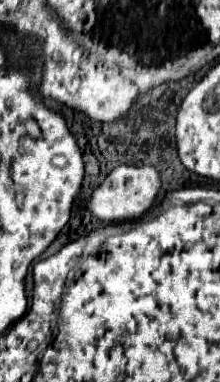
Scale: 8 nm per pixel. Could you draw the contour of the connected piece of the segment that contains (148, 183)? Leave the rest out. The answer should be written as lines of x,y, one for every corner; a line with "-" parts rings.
120,165
120,167
112,169
110,175
94,189
94,193
86,201
86,209
92,217
96,217
100,221
106,221
106,223
136,219
152,207
158,189
160,189
160,175
154,167

